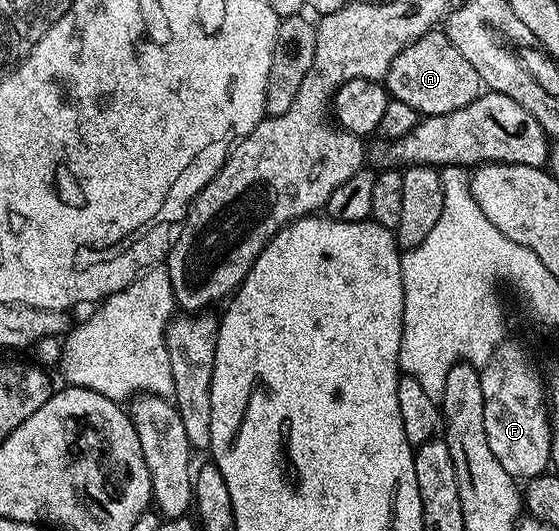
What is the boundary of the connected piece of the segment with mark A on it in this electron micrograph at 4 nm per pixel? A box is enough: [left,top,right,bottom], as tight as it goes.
[385,31,481,117]

